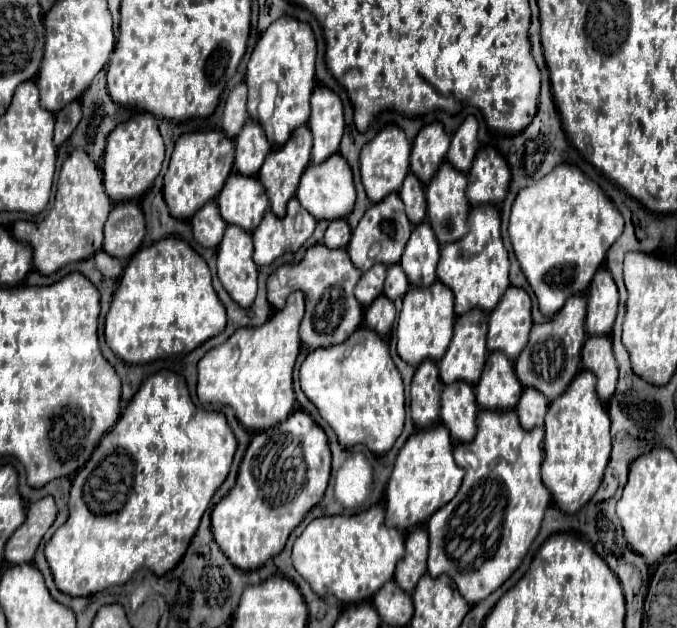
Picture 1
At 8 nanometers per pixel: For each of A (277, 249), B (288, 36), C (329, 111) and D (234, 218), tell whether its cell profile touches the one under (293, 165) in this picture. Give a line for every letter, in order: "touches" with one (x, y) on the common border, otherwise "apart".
A: touches (284, 213)
B: touches (289, 136)
C: touches (312, 142)
D: touches (264, 191)

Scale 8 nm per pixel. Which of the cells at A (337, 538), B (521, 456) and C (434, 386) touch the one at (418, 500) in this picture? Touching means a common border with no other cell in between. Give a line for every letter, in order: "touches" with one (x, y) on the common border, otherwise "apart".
A: touches (387, 524)
B: touches (459, 486)
C: touches (428, 427)

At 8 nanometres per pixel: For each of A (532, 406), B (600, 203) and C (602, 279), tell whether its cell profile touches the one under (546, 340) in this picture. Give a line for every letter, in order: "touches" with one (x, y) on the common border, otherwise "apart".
A: touches (539, 392)
B: touches (565, 302)
C: touches (584, 315)

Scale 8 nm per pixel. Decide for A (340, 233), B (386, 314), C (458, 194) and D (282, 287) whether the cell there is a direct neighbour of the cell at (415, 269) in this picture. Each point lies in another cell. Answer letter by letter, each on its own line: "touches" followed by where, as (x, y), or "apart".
A: apart
B: apart
C: touches (433, 232)
D: apart

